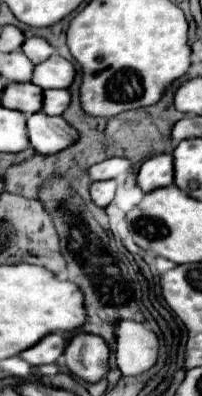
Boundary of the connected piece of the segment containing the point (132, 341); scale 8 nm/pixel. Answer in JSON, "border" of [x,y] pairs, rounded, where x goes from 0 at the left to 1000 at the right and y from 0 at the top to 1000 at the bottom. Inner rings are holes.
{"border":[[[579,816],[579,922],[619,952],[678,952],[767,927],[787,856],[698,816]]]}

